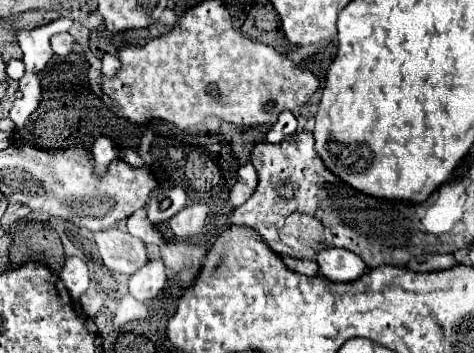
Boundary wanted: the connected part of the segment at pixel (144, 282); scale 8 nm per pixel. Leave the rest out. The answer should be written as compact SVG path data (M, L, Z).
M160 259L148 261L142 269L138 269L134 275L130 275L130 295L138 301L154 299L166 285L166 267Z

